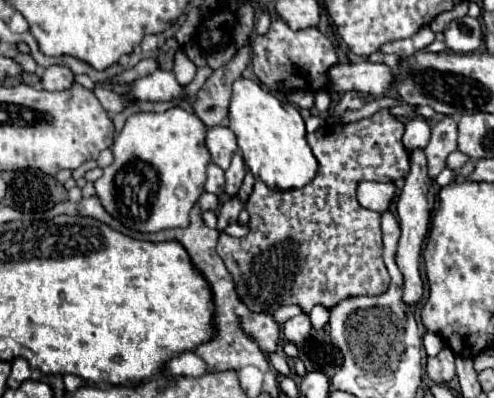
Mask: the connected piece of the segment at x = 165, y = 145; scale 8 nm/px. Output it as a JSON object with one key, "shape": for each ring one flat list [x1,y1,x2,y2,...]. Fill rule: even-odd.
{"shape":[[182,108,128,116,120,136,112,144,114,162,94,182,104,210,128,230,142,234,186,228,188,214,206,184,210,154,204,146,204,136,206,126,200,118]]}

